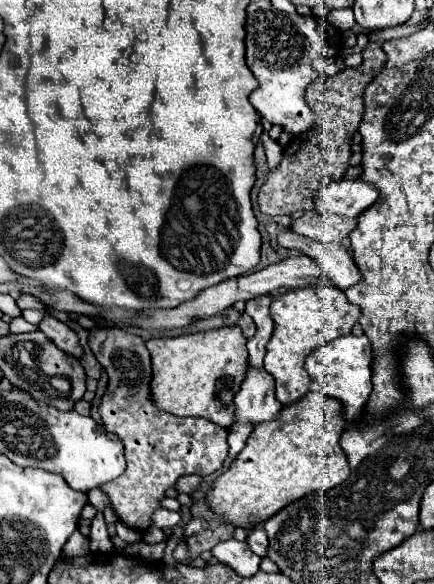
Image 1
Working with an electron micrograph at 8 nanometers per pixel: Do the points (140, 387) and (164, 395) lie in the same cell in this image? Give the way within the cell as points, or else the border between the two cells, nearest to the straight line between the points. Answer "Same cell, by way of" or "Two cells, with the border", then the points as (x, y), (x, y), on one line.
Two cells, with the border (146, 343), (151, 354), (151, 367), (153, 370), (151, 381), (153, 401), (162, 410), (168, 411), (170, 414), (181, 417), (202, 417), (229, 429)

